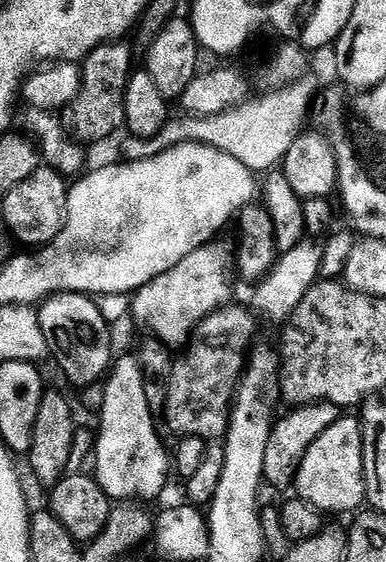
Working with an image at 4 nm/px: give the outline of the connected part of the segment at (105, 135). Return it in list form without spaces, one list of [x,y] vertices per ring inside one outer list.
[[[127,43],[102,45],[90,53],[82,62],[82,87],[78,95],[62,110],[63,128],[74,141],[84,147],[99,145],[107,141],[118,129],[127,124],[125,119],[125,91],[133,72],[131,46]]]

